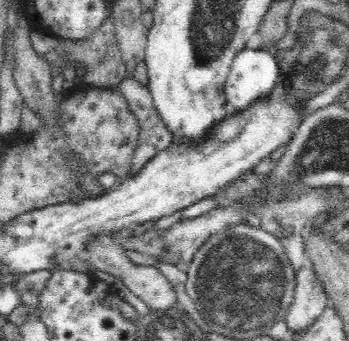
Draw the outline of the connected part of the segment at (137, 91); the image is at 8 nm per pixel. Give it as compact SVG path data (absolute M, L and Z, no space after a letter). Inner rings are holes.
M133 76L125 77L116 90L127 99L127 105L137 117L139 123L139 138L137 148L131 158L129 175L139 172L157 154L169 148L173 142L173 133L162 121L158 113L148 85L141 84Z

